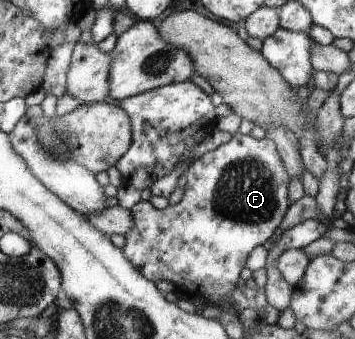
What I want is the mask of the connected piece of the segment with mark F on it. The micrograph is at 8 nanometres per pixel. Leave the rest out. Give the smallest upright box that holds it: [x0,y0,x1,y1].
[121,130,290,311]

